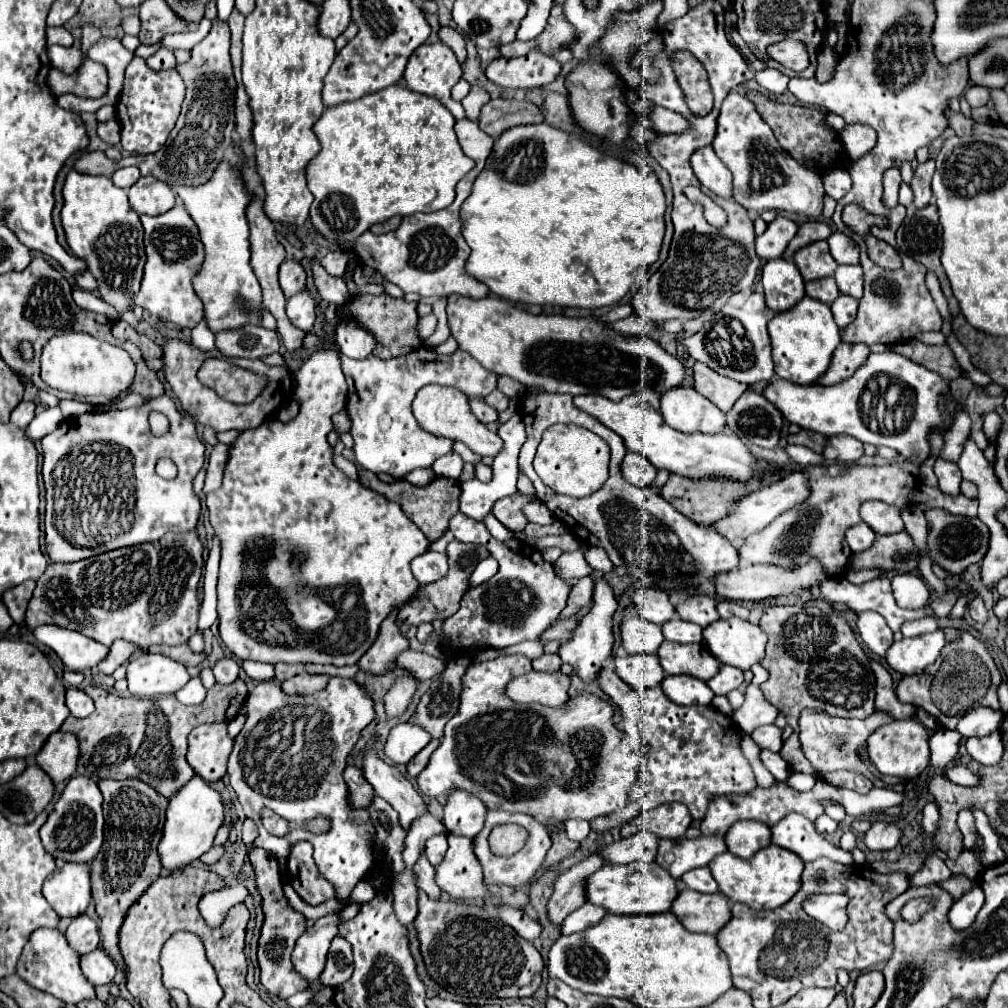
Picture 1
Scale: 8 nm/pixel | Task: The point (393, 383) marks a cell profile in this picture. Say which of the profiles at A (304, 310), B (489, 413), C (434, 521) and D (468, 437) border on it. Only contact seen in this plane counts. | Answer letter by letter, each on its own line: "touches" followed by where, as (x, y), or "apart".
A: apart
B: touches (476, 396)
C: touches (368, 470)
D: touches (417, 420)

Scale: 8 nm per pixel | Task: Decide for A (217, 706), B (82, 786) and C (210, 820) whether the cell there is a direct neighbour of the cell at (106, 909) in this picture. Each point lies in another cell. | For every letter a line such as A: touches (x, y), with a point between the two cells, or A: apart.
A: touches (141, 781)
B: touches (103, 819)
C: touches (161, 837)

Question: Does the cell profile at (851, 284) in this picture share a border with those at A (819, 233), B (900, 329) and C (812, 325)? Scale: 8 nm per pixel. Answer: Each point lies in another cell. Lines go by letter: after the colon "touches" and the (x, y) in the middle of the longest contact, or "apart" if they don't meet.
A: apart
B: touches (851, 295)
C: apart

